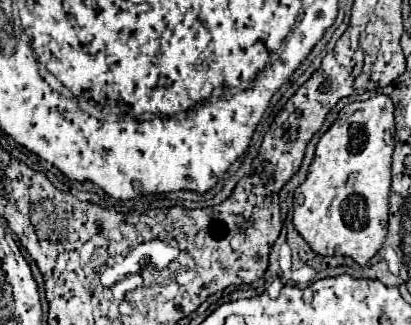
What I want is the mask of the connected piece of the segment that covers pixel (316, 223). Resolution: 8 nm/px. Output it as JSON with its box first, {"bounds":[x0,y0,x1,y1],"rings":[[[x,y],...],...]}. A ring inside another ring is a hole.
{"bounds":[293,94,395,264],"rings":[[[377,94],[365,102],[353,102],[343,108],[337,122],[321,136],[307,180],[299,186],[303,206],[293,206],[293,224],[313,252],[323,256],[351,256],[357,264],[367,264],[387,238],[387,212],[391,190],[391,156],[395,140],[395,106],[389,96]]]}

